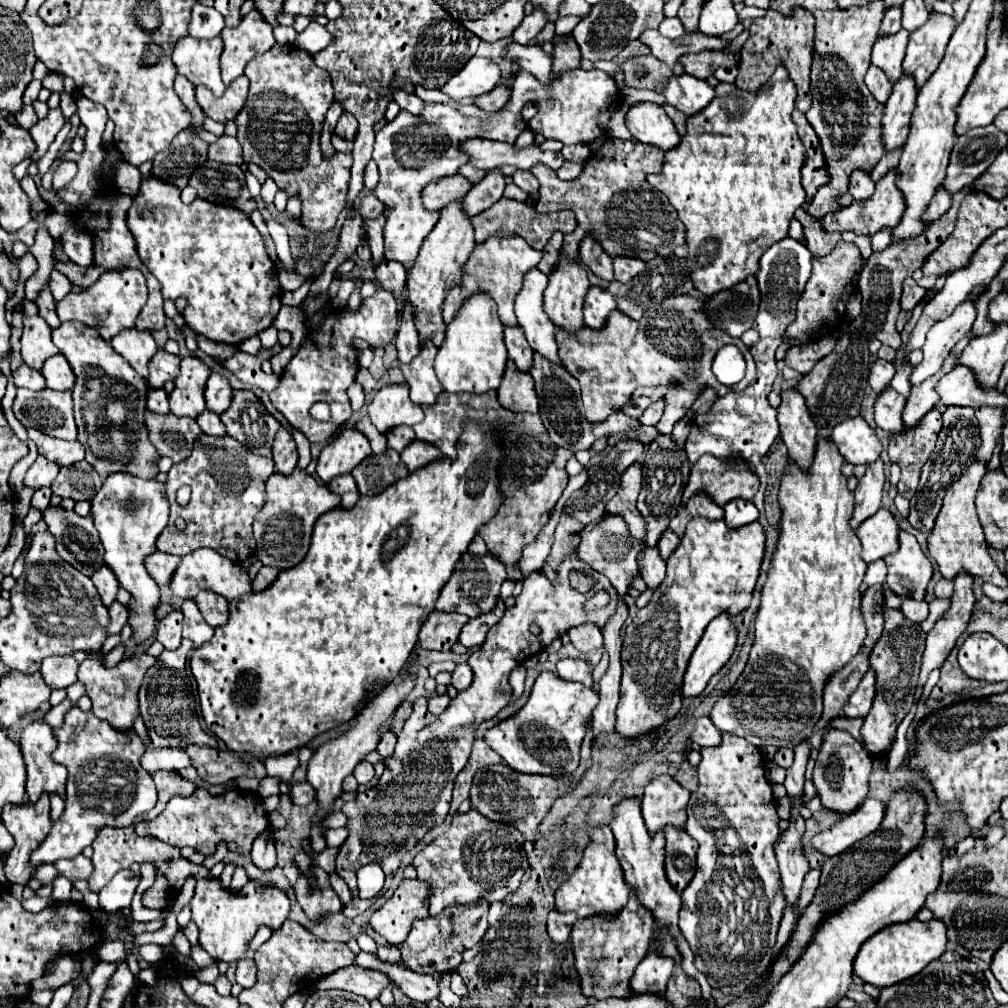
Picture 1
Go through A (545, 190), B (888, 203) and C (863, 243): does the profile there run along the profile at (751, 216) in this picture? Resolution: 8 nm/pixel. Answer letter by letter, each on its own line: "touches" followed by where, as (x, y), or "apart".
A: touches (666, 195)
B: apart
C: apart

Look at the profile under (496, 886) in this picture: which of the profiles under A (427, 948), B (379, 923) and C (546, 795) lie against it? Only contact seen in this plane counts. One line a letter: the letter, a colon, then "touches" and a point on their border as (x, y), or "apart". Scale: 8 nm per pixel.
A: touches (460, 904)
B: touches (429, 892)
C: touches (500, 821)

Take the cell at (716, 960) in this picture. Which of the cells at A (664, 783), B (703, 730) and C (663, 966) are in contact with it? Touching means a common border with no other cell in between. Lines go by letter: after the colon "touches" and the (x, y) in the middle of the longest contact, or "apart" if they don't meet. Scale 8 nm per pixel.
A: touches (685, 810)
B: touches (715, 745)
C: apart

